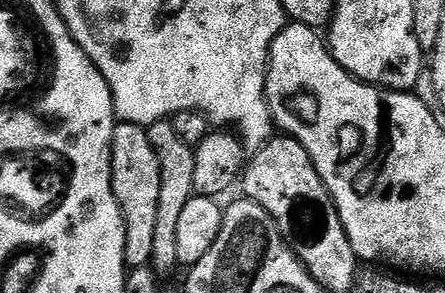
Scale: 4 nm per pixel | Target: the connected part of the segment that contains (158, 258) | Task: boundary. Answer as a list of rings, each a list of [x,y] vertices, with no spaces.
[[[171,119],[159,120],[147,125],[150,146],[158,156],[158,170],[161,174],[162,190],[158,194],[158,226],[154,229],[154,252],[151,269],[157,274],[172,272],[178,268],[178,222],[182,219],[182,210],[186,210],[186,202],[194,195],[194,149],[182,142],[174,130]]]

